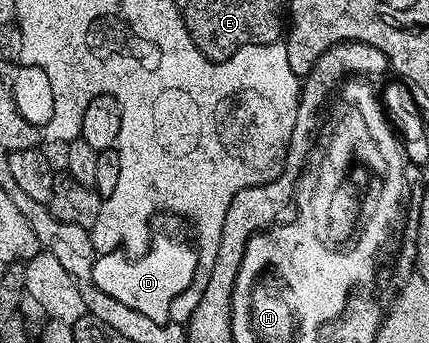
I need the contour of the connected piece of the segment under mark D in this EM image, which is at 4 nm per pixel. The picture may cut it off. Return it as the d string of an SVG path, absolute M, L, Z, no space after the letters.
M160 239L156 247L152 247L152 255L129 257L123 250L112 251L108 255L95 256L92 272L94 285L102 289L114 301L122 301L130 309L138 309L150 321L164 323L164 311L168 311L168 303L172 303L172 295L192 279L192 251L188 247L180 247L176 239Z

